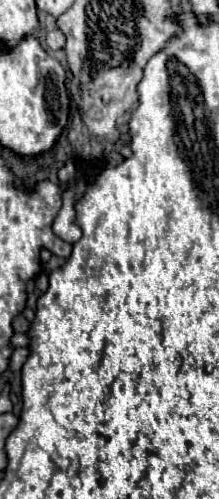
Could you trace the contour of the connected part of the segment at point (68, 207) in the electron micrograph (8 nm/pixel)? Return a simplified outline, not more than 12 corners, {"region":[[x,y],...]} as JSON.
{"region":[[63,191],[55,233],[71,245],[81,237],[75,223],[73,191]]}

